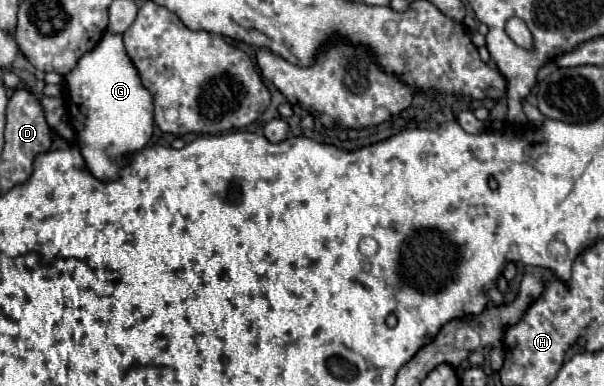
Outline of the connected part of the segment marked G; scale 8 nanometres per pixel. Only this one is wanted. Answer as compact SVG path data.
M105 33L99 45L91 53L85 53L79 59L77 67L69 75L65 75L65 79L67 91L71 95L67 109L71 127L77 133L75 143L79 143L87 167L101 181L115 179L127 155L143 149L153 135L153 99L141 85L139 73L125 53L123 37Z

